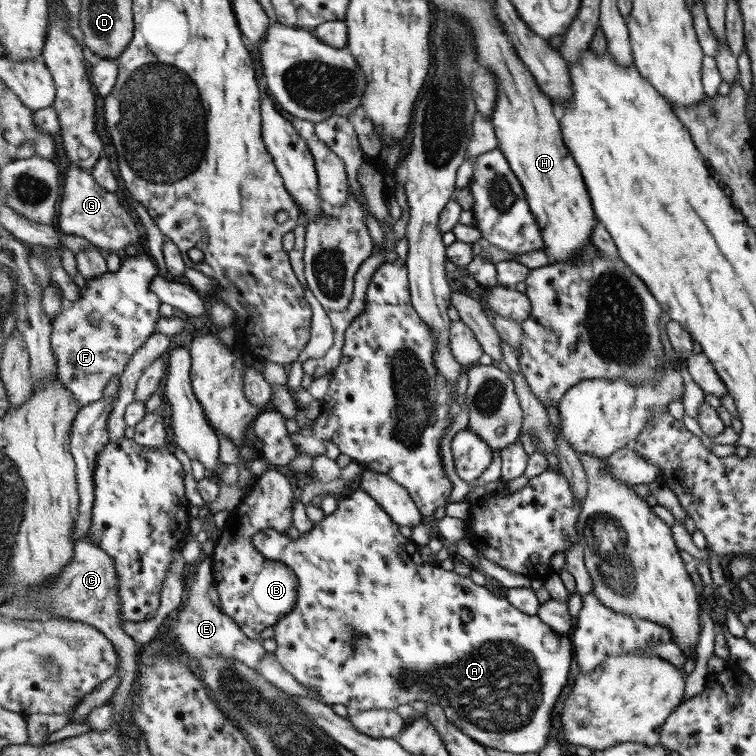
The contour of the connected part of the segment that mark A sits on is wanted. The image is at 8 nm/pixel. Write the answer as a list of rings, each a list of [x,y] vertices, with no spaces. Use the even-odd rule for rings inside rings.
[[[354,486],[350,495],[341,495],[337,497],[337,501],[337,509],[321,521],[315,522],[309,532],[301,533],[298,540],[291,540],[285,530],[280,528],[269,528],[258,532],[253,537],[253,543],[264,557],[287,564],[297,576],[297,592],[299,592],[297,607],[288,616],[284,616],[274,628],[277,660],[301,685],[317,690],[323,703],[327,702],[338,710],[349,713],[353,710],[397,710],[403,704],[423,700],[425,703],[432,702],[442,706],[449,720],[459,730],[484,747],[488,746],[488,748],[496,748],[513,754],[541,752],[547,746],[549,734],[553,728],[551,712],[555,710],[555,704],[559,702],[559,696],[563,688],[567,686],[569,674],[571,674],[573,652],[571,652],[571,640],[567,638],[567,635],[553,630],[538,615],[532,616],[521,612],[515,605],[509,603],[506,596],[495,596],[484,586],[477,586],[468,576],[461,576],[452,571],[447,572],[443,568],[425,562],[417,546],[399,530],[400,524],[394,521],[392,516],[385,512],[384,508],[367,491]],[[352,630],[362,632],[363,636],[360,639],[354,639]]]

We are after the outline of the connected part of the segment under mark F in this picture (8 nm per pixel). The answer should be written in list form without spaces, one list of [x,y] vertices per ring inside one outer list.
[[[149,252],[125,256],[117,272],[107,272],[99,279],[87,279],[87,287],[82,290],[82,297],[77,302],[65,304],[61,312],[53,318],[52,350],[58,360],[58,372],[81,408],[103,398],[111,378],[121,376],[131,362],[131,357],[137,354],[137,350],[150,336],[157,333],[155,326],[161,318],[159,308],[162,302],[157,295],[152,294],[150,284],[157,274],[159,270]]]

